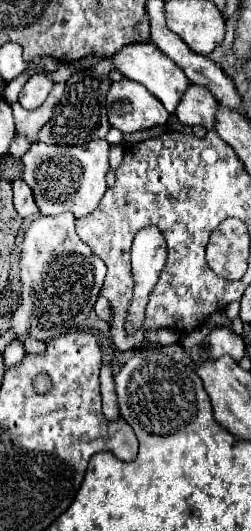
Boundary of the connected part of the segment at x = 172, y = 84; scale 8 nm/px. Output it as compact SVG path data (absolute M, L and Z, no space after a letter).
M140 42L138 44L126 44L116 54L112 54L108 60L112 62L114 70L118 70L122 76L126 76L126 78L130 78L134 82L144 84L164 104L164 108L170 114L176 110L176 102L178 102L180 94L190 84L186 74L182 72L182 68L176 62L172 62L166 54L162 54L154 44L146 44L146 42L142 42L142 44Z

